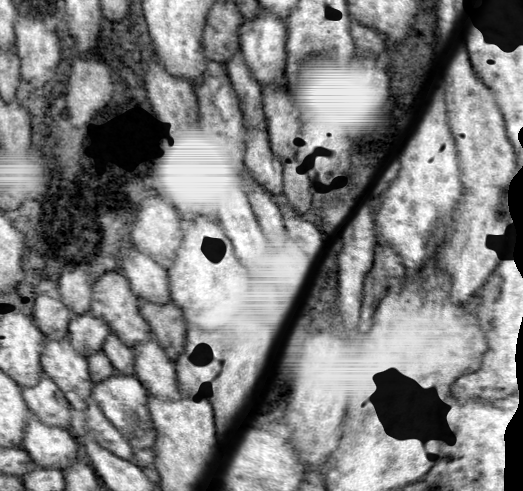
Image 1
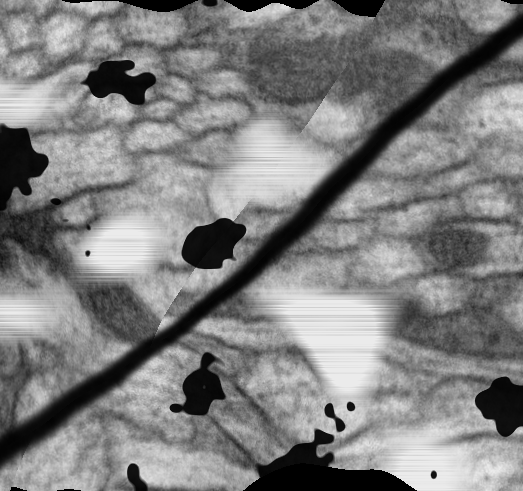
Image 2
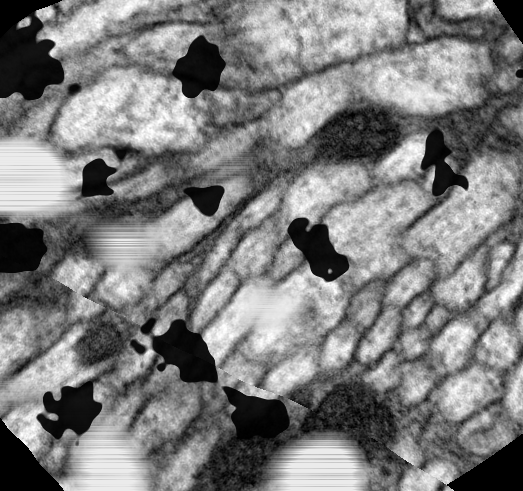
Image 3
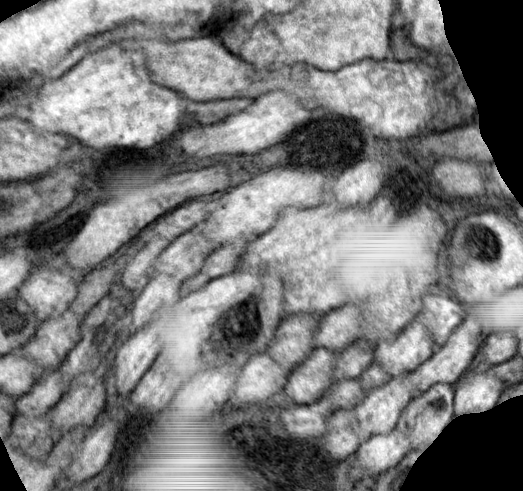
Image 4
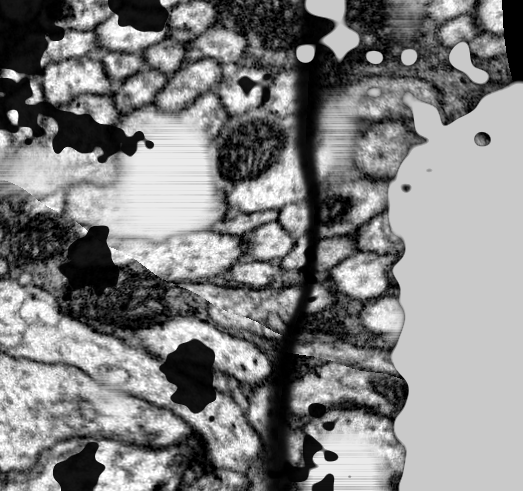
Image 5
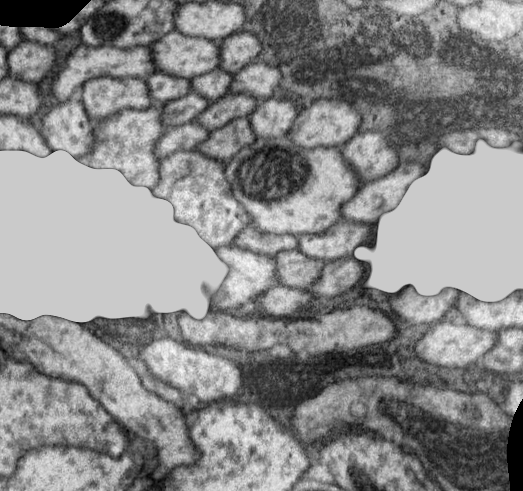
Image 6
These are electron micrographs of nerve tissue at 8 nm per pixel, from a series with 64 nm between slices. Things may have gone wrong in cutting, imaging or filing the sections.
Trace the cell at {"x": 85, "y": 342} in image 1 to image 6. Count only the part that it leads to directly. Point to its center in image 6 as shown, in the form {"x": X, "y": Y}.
{"x": 212, "y": 86}

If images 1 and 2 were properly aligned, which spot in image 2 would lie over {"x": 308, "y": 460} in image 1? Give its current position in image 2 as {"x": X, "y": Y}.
{"x": 65, "y": 353}

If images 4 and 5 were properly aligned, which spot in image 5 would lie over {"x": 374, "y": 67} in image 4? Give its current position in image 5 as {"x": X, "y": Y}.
{"x": 13, "y": 347}

